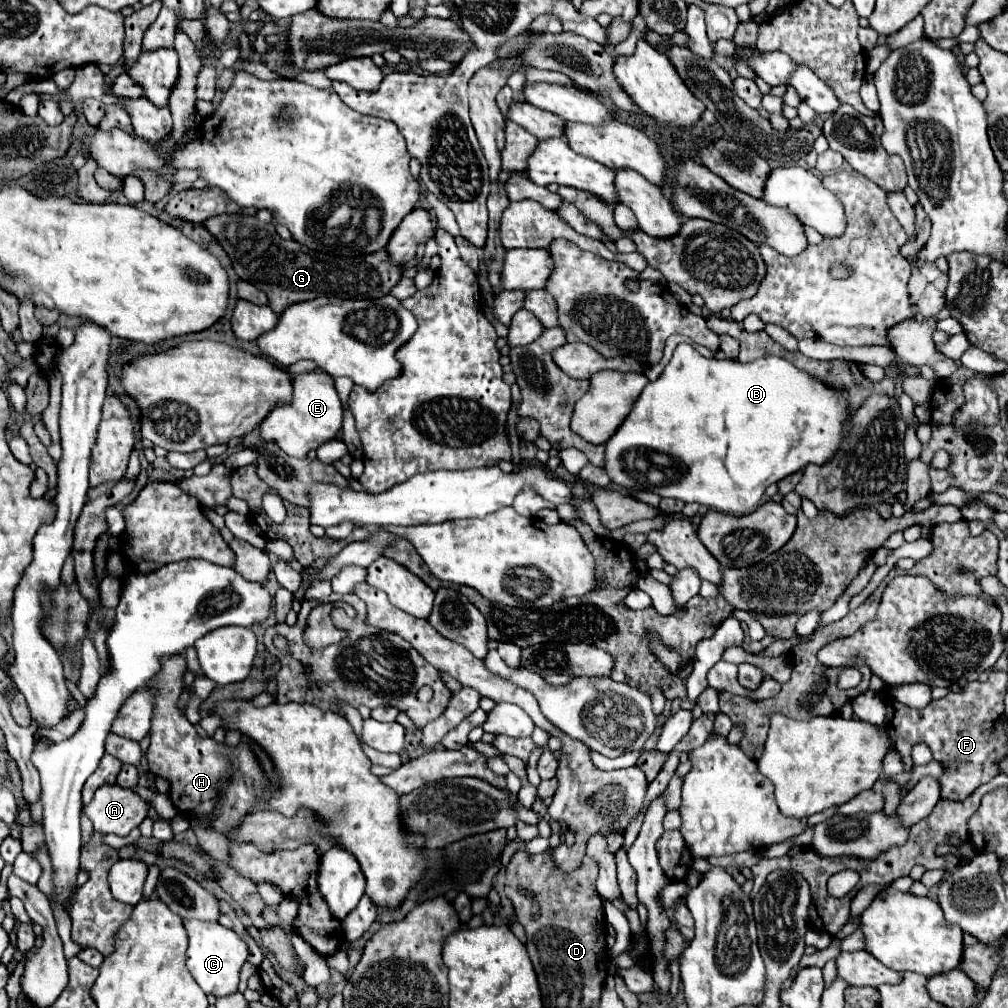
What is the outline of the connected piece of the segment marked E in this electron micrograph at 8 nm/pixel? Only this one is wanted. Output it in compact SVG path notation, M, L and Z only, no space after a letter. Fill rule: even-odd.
M303 373L293 381L293 403L279 405L269 413L261 425L261 439L275 443L289 457L303 459L309 451L315 451L327 441L333 441L343 423L343 405L337 391L333 389L333 379L325 373Z

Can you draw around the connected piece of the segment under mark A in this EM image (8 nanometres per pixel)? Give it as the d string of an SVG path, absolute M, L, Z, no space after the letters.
M105 785L95 791L95 797L85 805L85 815L93 821L97 833L127 837L149 813L149 803L131 789L119 785Z

